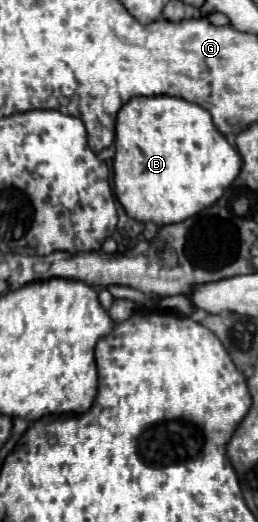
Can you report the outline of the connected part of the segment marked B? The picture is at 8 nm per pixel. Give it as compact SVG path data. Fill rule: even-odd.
M141 96L129 100L117 114L115 146L114 195L123 204L125 212L137 222L155 222L163 226L187 220L189 216L195 216L197 212L209 208L209 204L215 204L223 196L225 188L229 188L229 184L237 178L237 172L241 172L241 154L213 126L211 114L183 98Z

